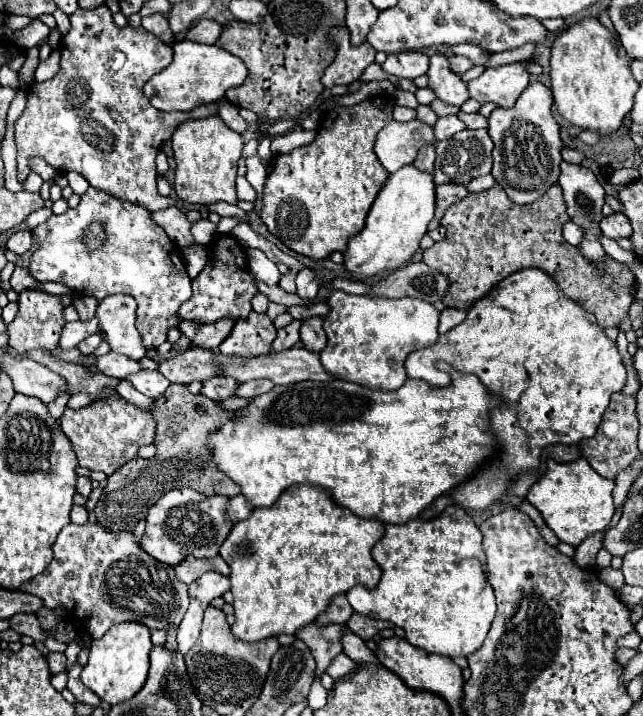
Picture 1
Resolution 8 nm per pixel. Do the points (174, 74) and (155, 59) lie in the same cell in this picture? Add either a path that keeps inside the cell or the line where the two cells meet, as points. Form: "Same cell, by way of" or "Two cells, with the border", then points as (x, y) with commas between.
Two cells, with the border (172, 46), (174, 51), (173, 62), (160, 73), (153, 75), (145, 83), (143, 93), (149, 99), (150, 104), (159, 111), (188, 112)

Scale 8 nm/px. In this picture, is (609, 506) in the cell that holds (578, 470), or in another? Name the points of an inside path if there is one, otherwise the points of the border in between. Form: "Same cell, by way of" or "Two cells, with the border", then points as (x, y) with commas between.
Same cell, by way of (608, 502)

